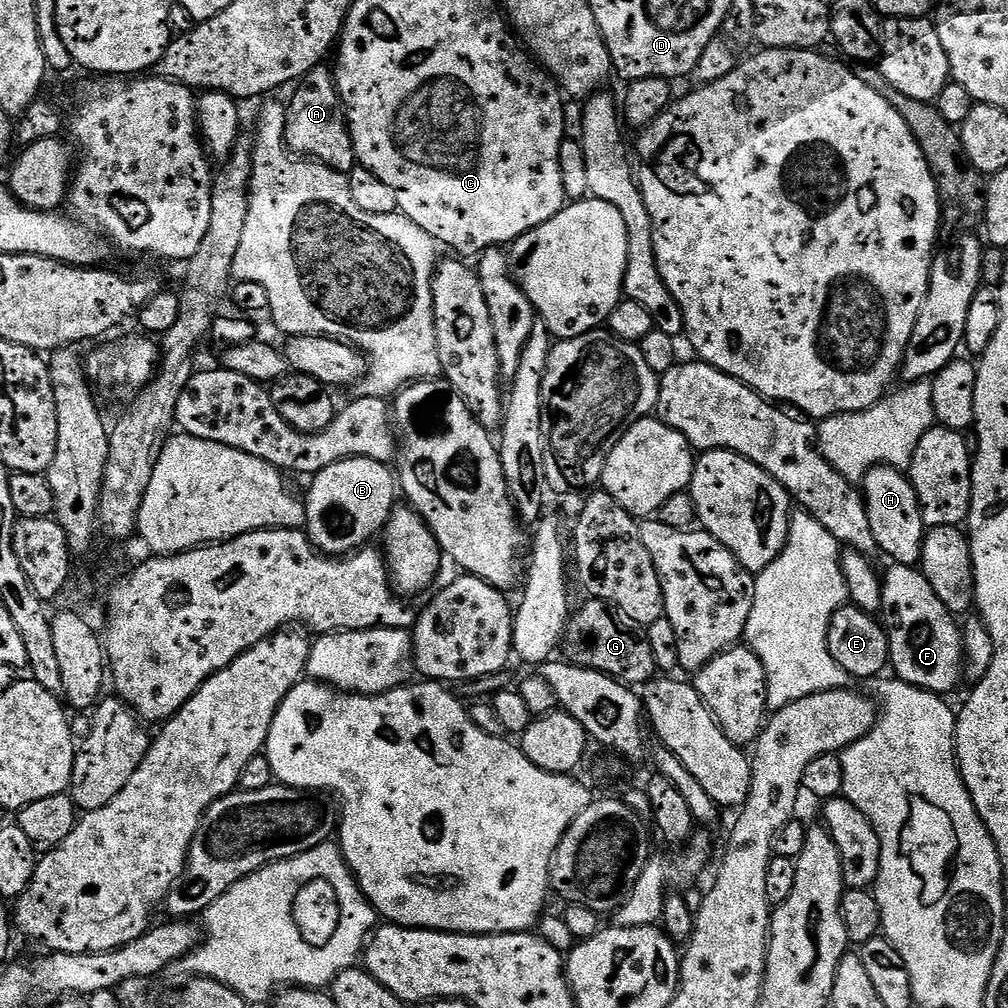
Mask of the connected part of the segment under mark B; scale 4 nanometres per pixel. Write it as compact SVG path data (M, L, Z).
M350 458L326 466L311 477L306 495L306 531L314 547L326 556L346 556L381 535L398 504L398 476L389 465L370 458Z

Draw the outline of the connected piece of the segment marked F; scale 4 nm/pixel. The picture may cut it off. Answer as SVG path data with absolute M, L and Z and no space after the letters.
M893 563L892 569L882 576L882 620L888 633L888 654L890 668L895 679L906 682L915 688L937 694L949 694L959 686L965 675L964 638L957 617L946 606L942 606L942 598L934 594L930 582L926 582L919 567L910 564Z

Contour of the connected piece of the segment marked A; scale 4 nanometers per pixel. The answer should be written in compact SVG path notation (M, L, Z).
M328 66L315 68L305 74L295 85L296 93L286 104L284 142L289 152L300 158L315 160L335 172L349 173L357 167L358 161L354 142L350 138L348 119L344 113L344 103L336 89L333 69Z

